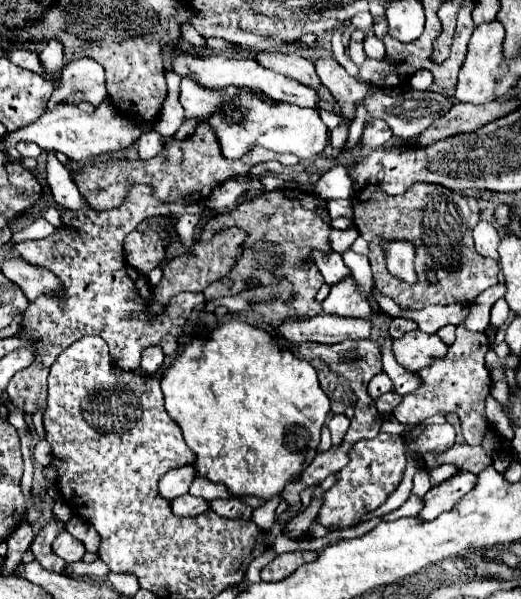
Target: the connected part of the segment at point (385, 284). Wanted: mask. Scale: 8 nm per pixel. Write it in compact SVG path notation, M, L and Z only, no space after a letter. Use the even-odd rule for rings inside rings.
M417 183L417 185L409 187L409 191L405 191L403 195L395 195L395 197L385 195L379 187L369 187L369 191L361 191L353 197L353 209L355 209L353 223L359 229L361 237L365 237L367 241L373 241L373 251L369 253L369 261L373 267L375 287L381 295L393 299L401 309L423 309L427 305L451 305L451 303L469 305L485 289L499 283L499 263L493 259L485 259L473 247L473 229L481 221L481 211L473 197L465 197L447 187L429 185L429 183ZM381 239L405 239L405 241L415 243L419 283L415 283L415 285L403 283L399 279L393 279L385 271L385 257L381 255L381 247L379 247ZM429 271L433 271L437 275L437 283L431 283L427 279Z

